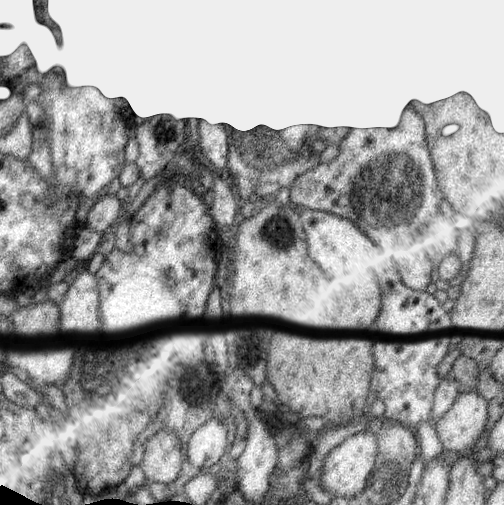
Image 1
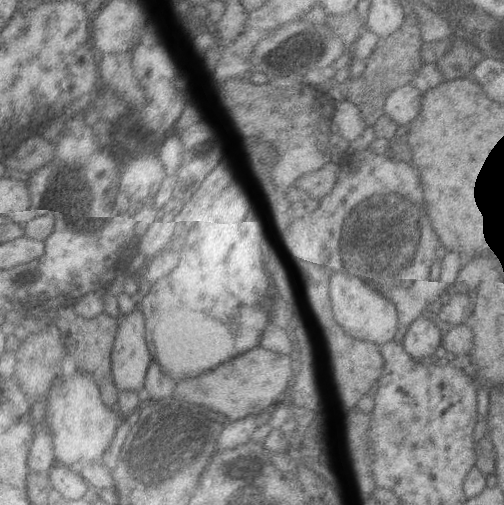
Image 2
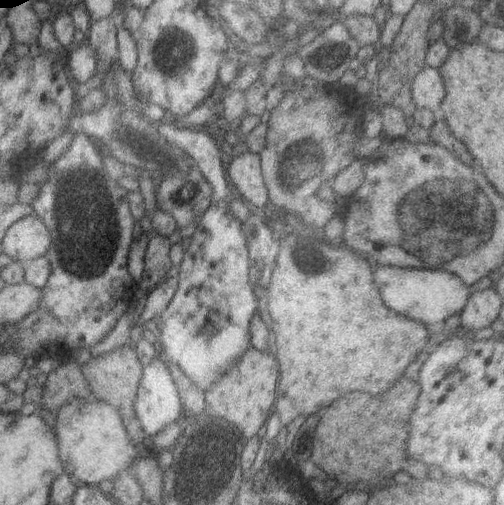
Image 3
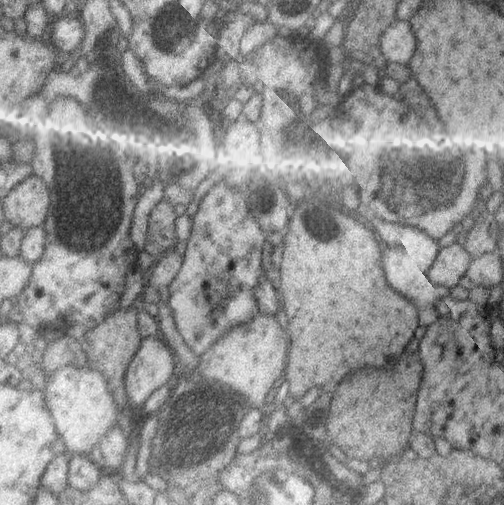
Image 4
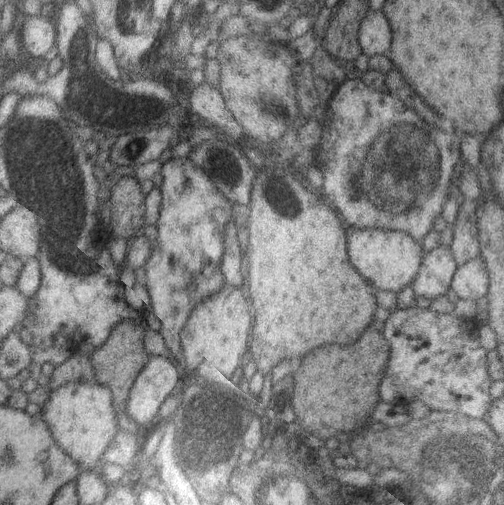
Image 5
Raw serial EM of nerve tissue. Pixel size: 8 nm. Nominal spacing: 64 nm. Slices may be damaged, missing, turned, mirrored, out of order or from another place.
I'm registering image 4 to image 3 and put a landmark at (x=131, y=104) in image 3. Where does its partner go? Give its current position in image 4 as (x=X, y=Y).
(x=123, y=75)

